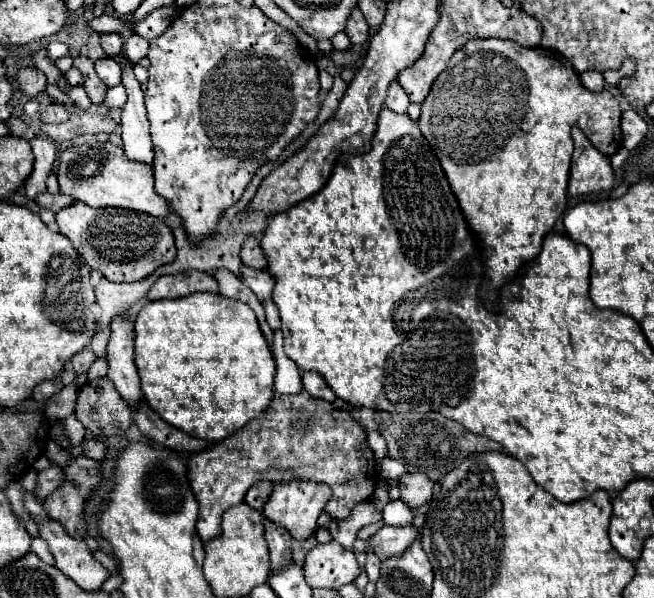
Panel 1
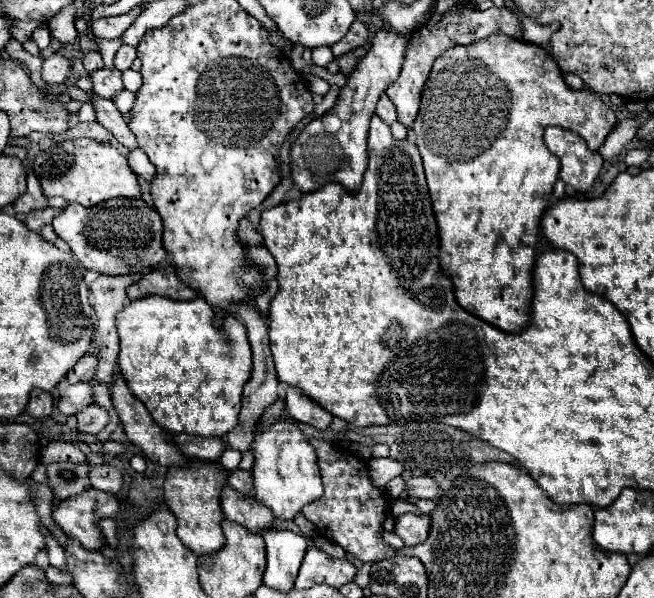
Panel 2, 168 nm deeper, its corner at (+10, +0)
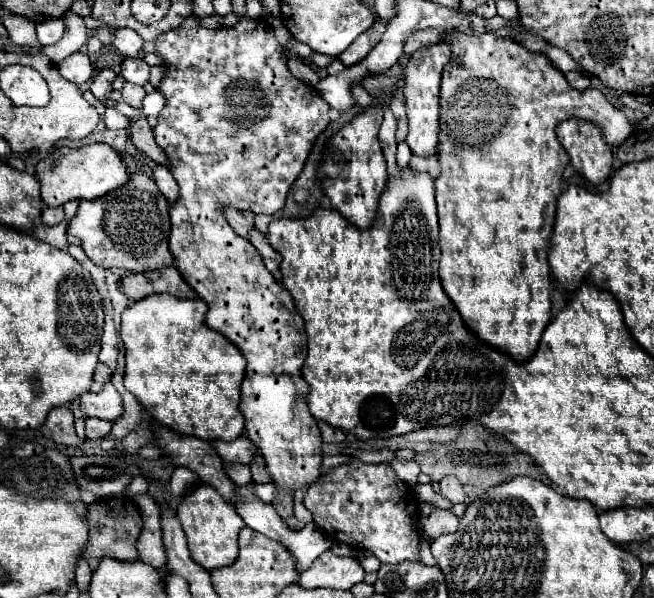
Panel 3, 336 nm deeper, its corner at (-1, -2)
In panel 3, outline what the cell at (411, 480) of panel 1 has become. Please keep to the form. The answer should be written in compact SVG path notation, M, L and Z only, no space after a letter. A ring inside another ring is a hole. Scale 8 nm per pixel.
M445 477L445 479L441 479L439 481L439 487L441 487L441 495L445 495L453 503L463 503L467 499L465 489L459 483L457 477Z

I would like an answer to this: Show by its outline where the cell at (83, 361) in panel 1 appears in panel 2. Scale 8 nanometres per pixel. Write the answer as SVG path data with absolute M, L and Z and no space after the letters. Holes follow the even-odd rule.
M86 353L86 355L80 357L80 361L76 361L76 365L68 371L66 379L68 379L70 383L90 381L90 379L94 379L94 369L96 369L96 357Z

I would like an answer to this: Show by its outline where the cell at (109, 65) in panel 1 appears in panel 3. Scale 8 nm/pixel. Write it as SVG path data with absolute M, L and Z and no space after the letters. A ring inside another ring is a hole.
M125 83L125 87L121 89L121 93L123 93L125 103L131 105L131 107L135 107L135 109L141 109L143 97L147 95L143 87L139 87L139 85L131 85L131 83Z

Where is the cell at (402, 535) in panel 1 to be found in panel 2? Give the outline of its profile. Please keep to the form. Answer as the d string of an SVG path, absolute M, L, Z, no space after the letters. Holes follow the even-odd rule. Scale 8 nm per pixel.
M404 513L396 517L396 525L394 525L394 533L404 541L406 547L426 541L428 529L430 529L430 517L414 515L414 513Z

